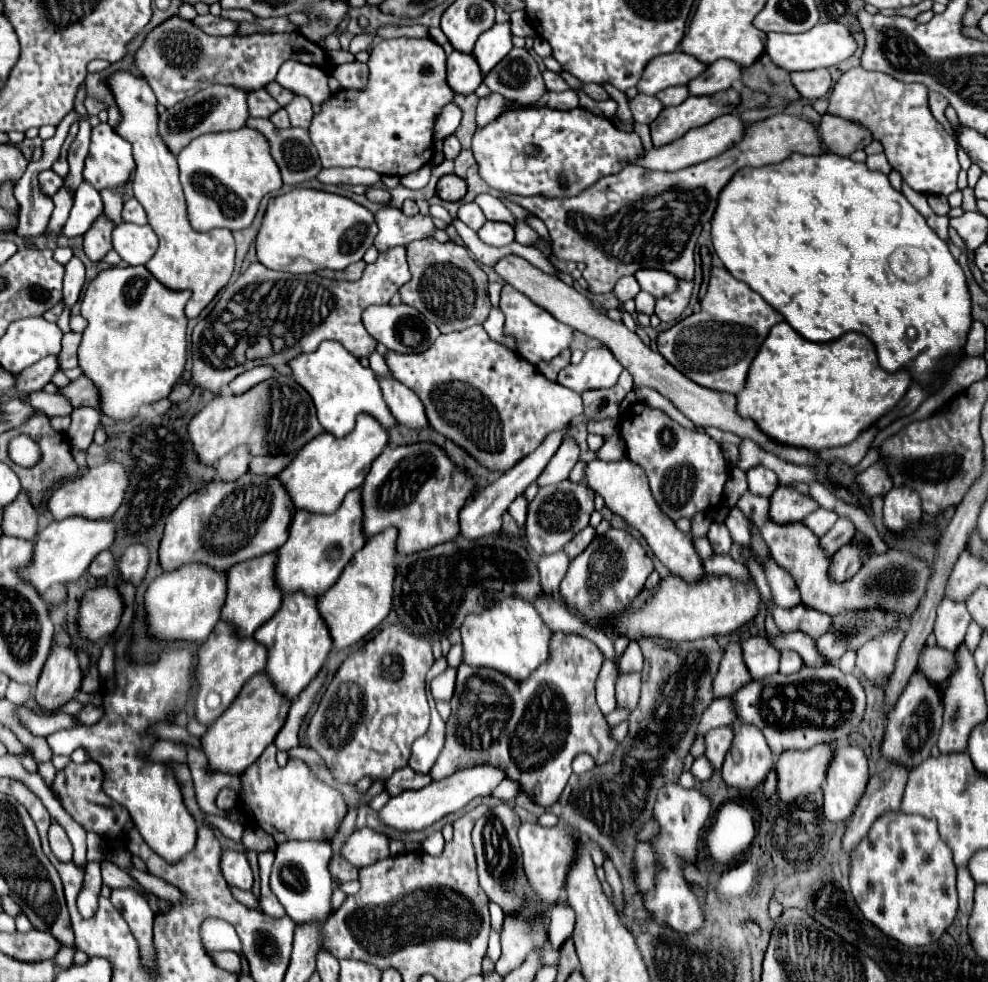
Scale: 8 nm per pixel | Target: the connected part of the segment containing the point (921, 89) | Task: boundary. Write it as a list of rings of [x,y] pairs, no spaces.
[[[855,67],[845,71],[829,97],[829,113],[853,119],[867,127],[885,147],[887,161],[903,175],[903,181],[919,191],[933,195],[951,195],[957,191],[957,143],[941,127],[929,109],[929,89],[921,83],[901,83],[885,73]]]

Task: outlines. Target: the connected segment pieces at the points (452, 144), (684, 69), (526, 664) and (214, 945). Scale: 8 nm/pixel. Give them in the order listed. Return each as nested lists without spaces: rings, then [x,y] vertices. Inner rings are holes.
[[[449,135],[449,137],[443,141],[443,153],[445,153],[445,157],[447,157],[447,159],[455,159],[459,151],[461,151],[461,145],[459,145],[457,137],[455,137],[455,135]]]
[[[683,51],[659,55],[647,63],[643,77],[637,83],[637,91],[645,95],[657,95],[657,91],[667,87],[687,85],[697,75],[703,75],[705,69],[705,63],[697,63],[697,59],[685,55]]]
[[[519,597],[503,599],[481,615],[469,615],[461,625],[463,637],[463,663],[471,667],[489,667],[509,675],[511,679],[525,681],[537,665],[549,659],[549,639],[553,631],[545,625],[535,607]]]
[[[207,917],[201,925],[201,941],[205,949],[215,951],[215,949],[233,949],[233,952],[242,955],[240,939],[227,921],[221,921],[217,917]]]

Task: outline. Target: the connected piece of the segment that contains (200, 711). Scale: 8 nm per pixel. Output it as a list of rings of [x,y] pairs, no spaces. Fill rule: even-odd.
[[[219,621],[217,627],[207,637],[207,641],[197,651],[197,667],[195,667],[195,677],[197,677],[195,717],[197,717],[197,721],[201,725],[213,723],[229,707],[229,703],[237,697],[243,683],[249,677],[253,677],[257,671],[261,673],[265,669],[265,661],[267,661],[267,651],[263,645],[259,645],[253,637],[237,639],[233,635],[233,629],[227,623]],[[211,693],[217,693],[221,697],[221,703],[217,709],[211,709],[207,705],[207,695],[211,695]]]

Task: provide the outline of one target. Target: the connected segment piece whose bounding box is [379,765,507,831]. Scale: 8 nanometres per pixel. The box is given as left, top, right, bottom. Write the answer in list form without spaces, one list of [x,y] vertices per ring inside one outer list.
[[[479,765],[479,767],[461,769],[441,781],[431,781],[423,789],[409,789],[397,797],[391,797],[389,803],[379,811],[379,819],[385,825],[395,827],[399,831],[419,831],[419,829],[433,825],[435,821],[439,821],[447,813],[463,809],[477,795],[491,795],[495,791],[495,787],[505,777],[507,777],[507,773],[503,773],[499,767],[493,767],[493,765]]]

